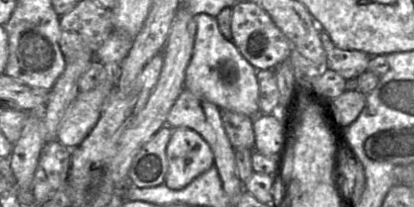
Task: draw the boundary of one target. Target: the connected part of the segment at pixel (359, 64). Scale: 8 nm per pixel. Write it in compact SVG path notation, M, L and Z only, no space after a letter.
M320 31L322 46L326 52L326 67L338 73L345 80L357 79L367 68L371 56L359 50L338 48L325 31Z

